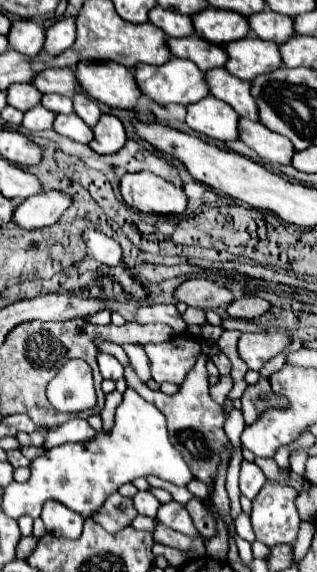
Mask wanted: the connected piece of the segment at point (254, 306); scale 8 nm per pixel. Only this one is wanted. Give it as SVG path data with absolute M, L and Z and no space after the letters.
M247 295L247 297L237 299L229 305L229 317L233 317L233 319L257 319L257 317L265 315L269 309L271 309L269 301L265 301L261 297Z

